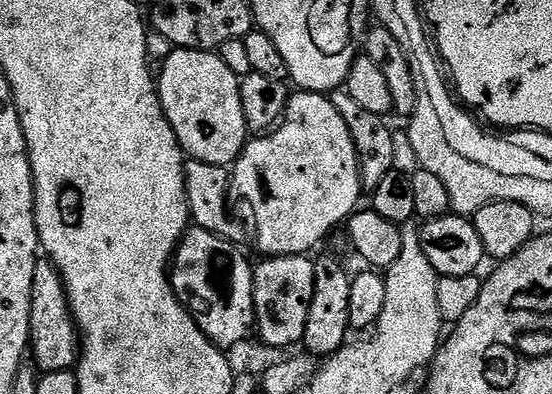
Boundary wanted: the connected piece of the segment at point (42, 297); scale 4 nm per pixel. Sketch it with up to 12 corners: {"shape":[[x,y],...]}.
{"shape":[[48,257],[31,285],[38,372],[73,371],[81,354],[67,289]]}

